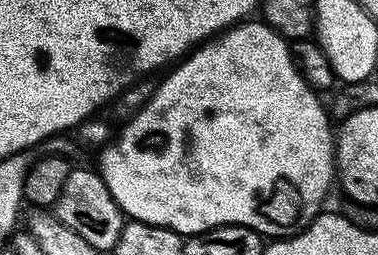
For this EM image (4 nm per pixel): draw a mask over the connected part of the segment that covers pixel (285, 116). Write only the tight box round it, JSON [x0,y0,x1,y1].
[99,22,334,238]

